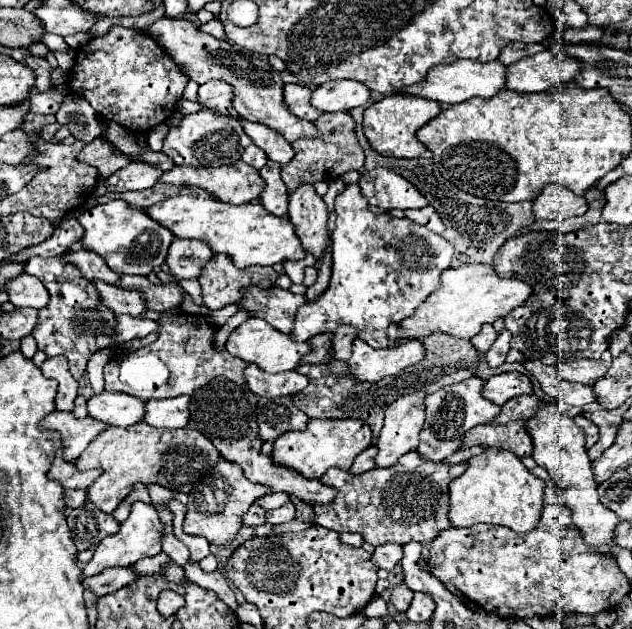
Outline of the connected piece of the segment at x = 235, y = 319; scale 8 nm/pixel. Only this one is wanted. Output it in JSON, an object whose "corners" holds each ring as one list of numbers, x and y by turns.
{"corners":[[240,309,236,315,232,315,226,323,224,323,224,327,220,327,220,335,216,337,218,339,218,343,226,343,226,339,228,339,228,333,232,333,238,325,242,325,244,321,248,321,252,315,246,315,246,311,244,309]]}

